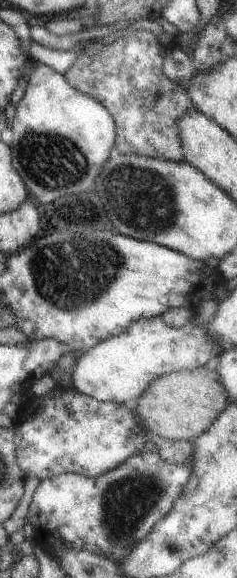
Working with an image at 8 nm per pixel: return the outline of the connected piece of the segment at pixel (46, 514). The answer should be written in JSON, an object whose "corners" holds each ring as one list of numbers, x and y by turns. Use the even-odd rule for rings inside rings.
{"corners":[[141,450,130,455,117,467,94,478,71,472,43,478,31,495,26,513,34,529,33,541,40,547,51,547,54,551,62,548,85,550,117,562,173,507,190,473,190,459,180,464,171,464,164,462,157,452]]}

